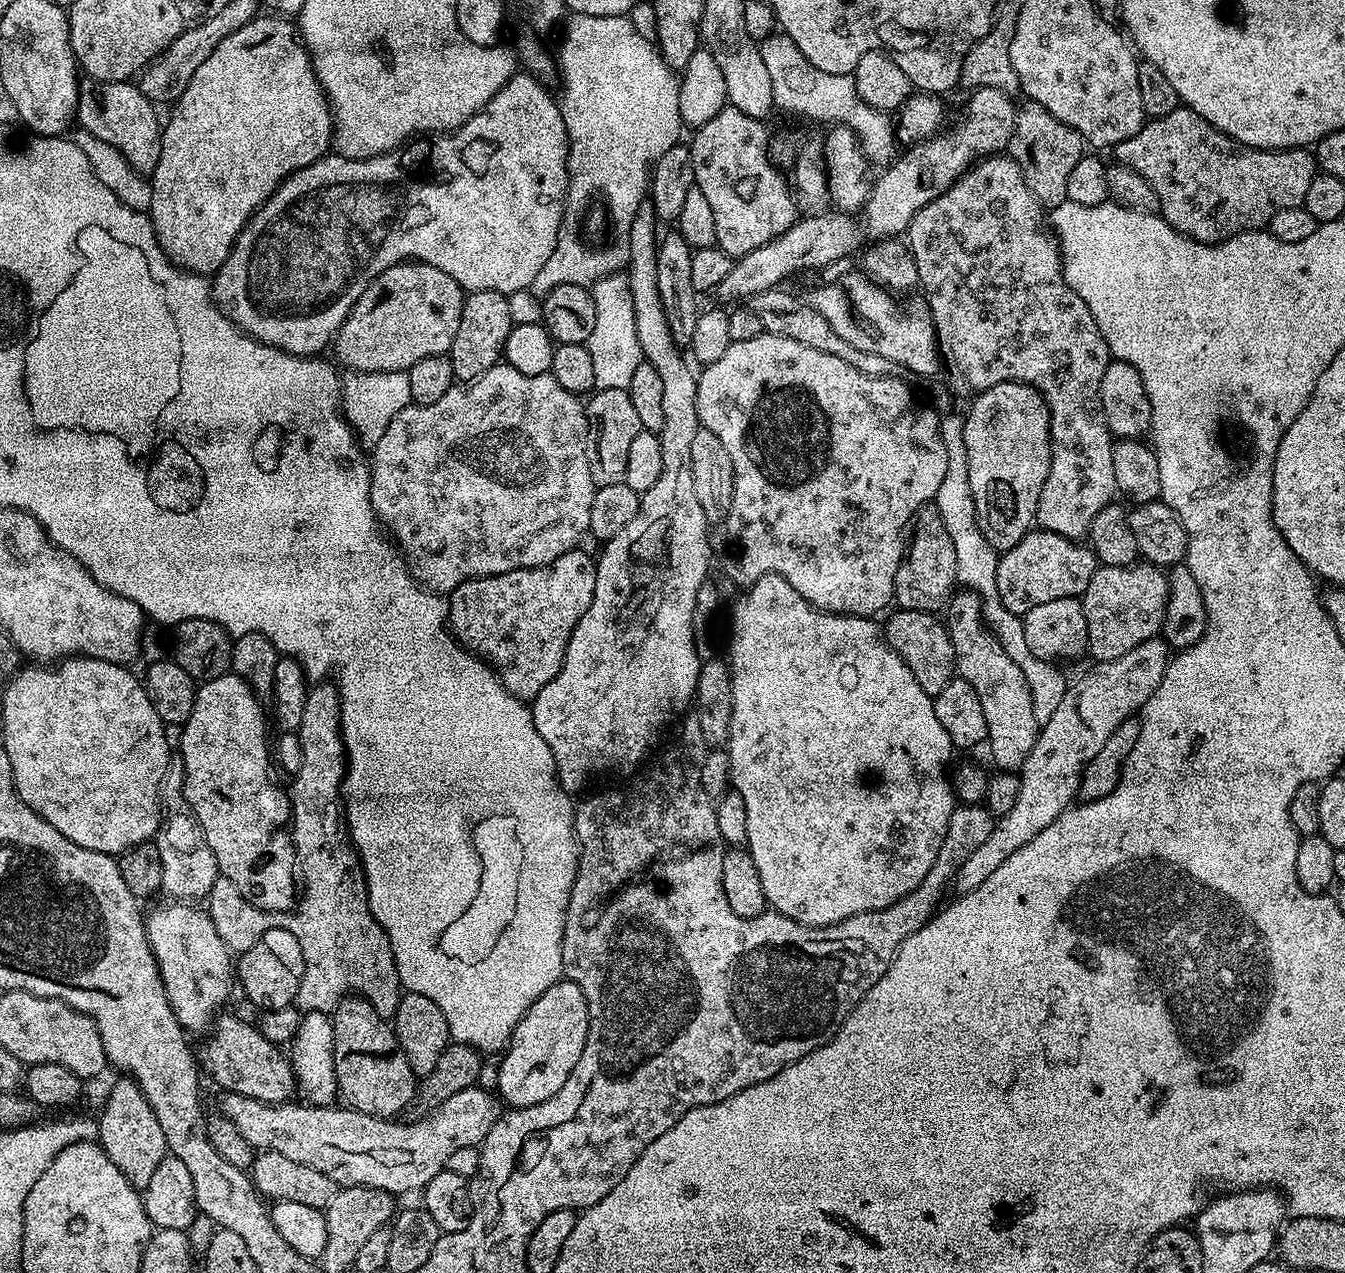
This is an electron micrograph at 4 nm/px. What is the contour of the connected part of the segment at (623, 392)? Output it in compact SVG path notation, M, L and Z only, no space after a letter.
M602 388L593 391L586 400L588 413L588 461L590 474L597 488L622 483L626 478L626 462L630 445L642 429L638 410L626 388Z

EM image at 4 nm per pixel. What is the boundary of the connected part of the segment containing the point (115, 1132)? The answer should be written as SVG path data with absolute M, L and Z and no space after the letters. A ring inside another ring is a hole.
M123 1078L112 1084L108 1092L108 1101L104 1109L98 1113L100 1121L99 1145L105 1154L122 1170L122 1178L130 1182L138 1190L150 1186L154 1178L154 1170L158 1170L158 1162L162 1162L169 1155L166 1146L166 1134L162 1134L162 1125L158 1118L154 1118L154 1110L150 1102L142 1094L142 1090L136 1085L135 1080Z

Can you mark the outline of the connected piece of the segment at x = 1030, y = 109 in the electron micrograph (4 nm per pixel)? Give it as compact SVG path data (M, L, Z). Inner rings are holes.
M1024 102L1017 107L1014 134L1010 138L1006 152L1011 160L1020 167L1024 184L1028 187L1028 191L1034 194L1037 202L1049 209L1054 209L1062 201L1068 199L1066 178L1070 178L1070 170L1074 170L1074 162L1078 162L1081 156L1085 155L1086 141L1083 136L1078 134L1078 130L1074 130L1070 126L1066 126L1066 122L1054 118L1054 114L1050 114L1050 110L1046 110L1046 106Z

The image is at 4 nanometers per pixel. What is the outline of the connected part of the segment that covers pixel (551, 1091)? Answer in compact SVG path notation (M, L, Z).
M561 978L533 1002L512 1031L511 1040L499 1057L500 1073L496 1076L499 1099L512 1108L529 1108L546 1102L546 1098L554 1098L566 1086L566 1078L570 1078L574 1066L578 1066L587 1033L586 994L574 981Z

